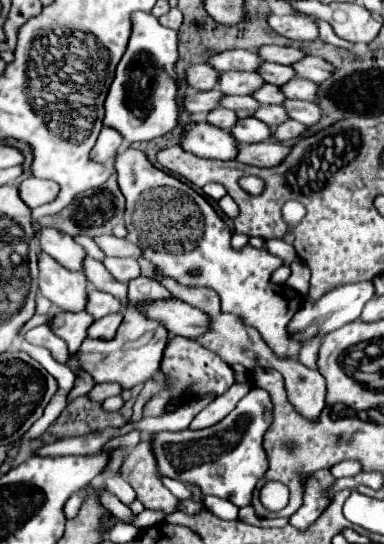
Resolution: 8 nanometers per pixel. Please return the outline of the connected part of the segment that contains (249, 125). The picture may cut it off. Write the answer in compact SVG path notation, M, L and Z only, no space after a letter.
M249 117L249 119L243 119L239 121L239 125L235 125L235 129L231 129L231 135L239 141L239 143L261 143L261 141L271 141L273 139L273 129L255 119L255 117Z

